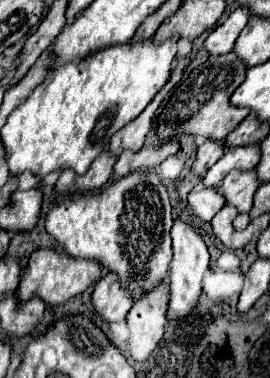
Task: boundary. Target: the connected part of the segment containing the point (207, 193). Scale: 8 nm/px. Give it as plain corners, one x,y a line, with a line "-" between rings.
194,189
188,195
188,205
196,217
210,223
212,217
224,207
224,197
218,195
216,189

